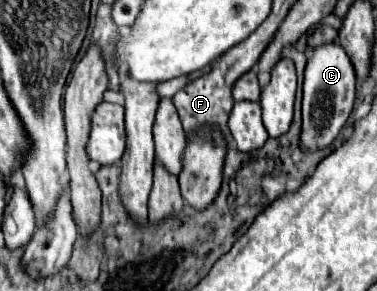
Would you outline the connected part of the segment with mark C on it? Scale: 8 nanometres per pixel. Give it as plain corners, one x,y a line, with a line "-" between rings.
338,42
318,46
306,64
304,100
302,100
302,134
300,148
304,152
316,152
322,146
330,146
342,126
346,124
356,92
356,76
350,58

